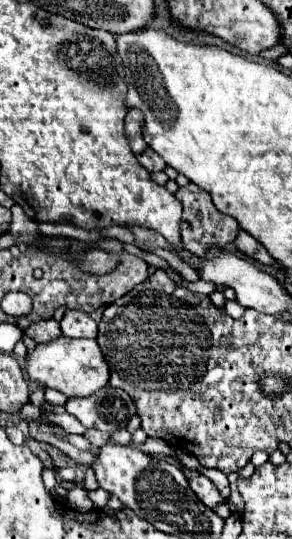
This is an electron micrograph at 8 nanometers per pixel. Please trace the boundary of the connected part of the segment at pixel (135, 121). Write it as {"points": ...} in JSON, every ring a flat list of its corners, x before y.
{"points":[[130,109,128,117,126,117,126,137,136,155,140,155,140,151,144,151,148,147,146,141,142,139,142,127,144,127,144,115,138,109]]}

